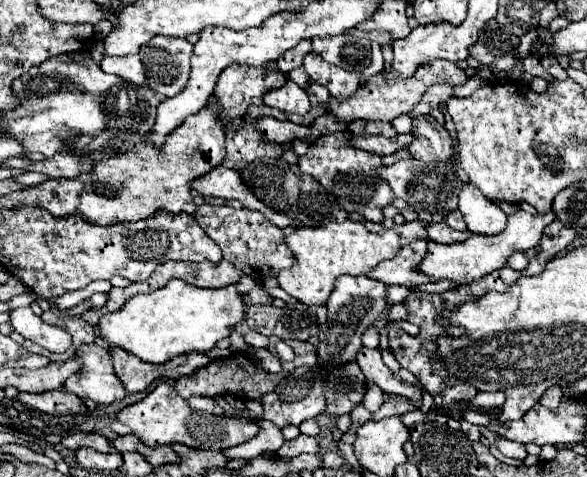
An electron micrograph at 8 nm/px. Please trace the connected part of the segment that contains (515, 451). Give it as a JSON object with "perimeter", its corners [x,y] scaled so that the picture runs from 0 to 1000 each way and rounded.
{"perimeter":[[[818,893],[818,906],[821,906],[821,914],[828,914],[838,931],[845,931],[845,939],[848,939],[859,956],[865,956],[865,960],[882,960],[882,964],[893,964],[893,960],[899,956],[893,931],[869,927],[869,922],[862,922],[862,918],[848,914],[845,906],[838,906],[838,901],[828,897],[828,893]]]}

